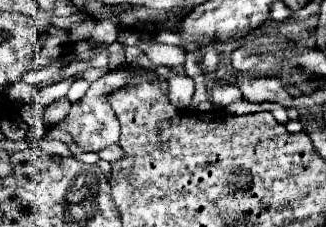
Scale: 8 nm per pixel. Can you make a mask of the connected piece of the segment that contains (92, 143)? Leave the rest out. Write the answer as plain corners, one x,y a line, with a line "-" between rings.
119,68
119,70
111,70
107,74
103,74
101,78
97,78
95,82
91,82
87,94
71,104
69,114
59,120
53,128
59,128
63,132
67,132
73,142
83,150
83,152
101,152
103,148
117,144
119,142
119,122
115,118
115,112
111,110
111,96
115,94
115,90
121,90
123,86
127,86
131,82
131,68

